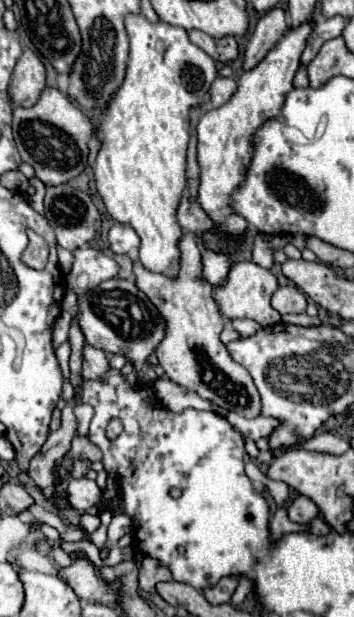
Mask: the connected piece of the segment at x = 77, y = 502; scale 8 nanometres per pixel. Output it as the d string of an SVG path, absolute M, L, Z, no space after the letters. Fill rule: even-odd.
M80 478L80 480L70 480L70 490L68 490L68 498L70 498L70 506L78 512L86 512L94 506L100 504L102 500L102 490L98 488L98 484L90 478Z

